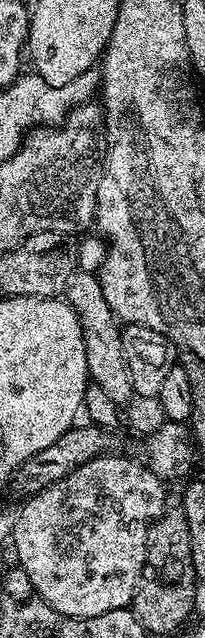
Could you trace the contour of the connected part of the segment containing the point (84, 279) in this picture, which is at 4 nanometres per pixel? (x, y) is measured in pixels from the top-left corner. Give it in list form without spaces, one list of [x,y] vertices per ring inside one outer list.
[[[78,269],[69,279],[67,301],[81,320],[83,344],[87,352],[87,368],[91,381],[99,384],[99,388],[106,390],[111,400],[119,404],[128,403],[134,396],[134,392],[123,356],[122,327],[115,321],[114,312],[107,304],[107,296],[103,296],[100,277],[96,273]]]

